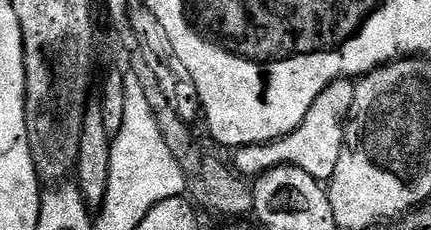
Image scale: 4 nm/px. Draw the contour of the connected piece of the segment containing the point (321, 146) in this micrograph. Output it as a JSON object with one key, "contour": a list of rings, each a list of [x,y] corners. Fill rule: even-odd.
{"contour":[[[338,79],[330,83],[313,101],[309,113],[305,113],[305,121],[293,133],[274,139],[272,143],[261,143],[253,147],[240,147],[234,152],[233,167],[240,176],[258,177],[274,167],[296,167],[305,169],[309,177],[320,181],[330,181],[333,169],[337,169],[337,161],[343,152],[343,136],[347,125],[347,115],[353,109],[353,93],[355,83],[350,79]]]}

